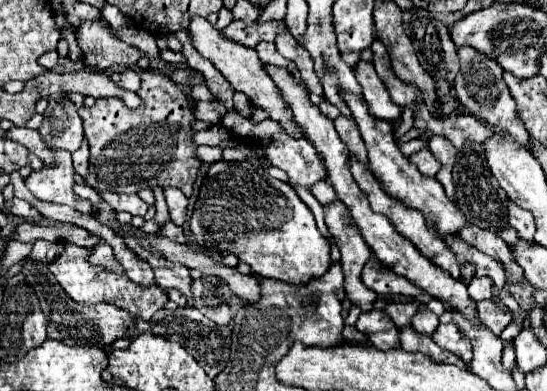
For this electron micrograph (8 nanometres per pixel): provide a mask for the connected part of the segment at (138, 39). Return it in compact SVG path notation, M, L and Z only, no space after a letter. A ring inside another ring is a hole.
M125 27L125 29L119 29L119 31L111 29L111 33L117 39L121 39L121 41L125 41L125 43L141 49L147 57L151 57L151 59L157 59L159 57L159 47L157 47L155 37L151 33L147 33L143 29L135 29L135 27L129 27L129 29Z

